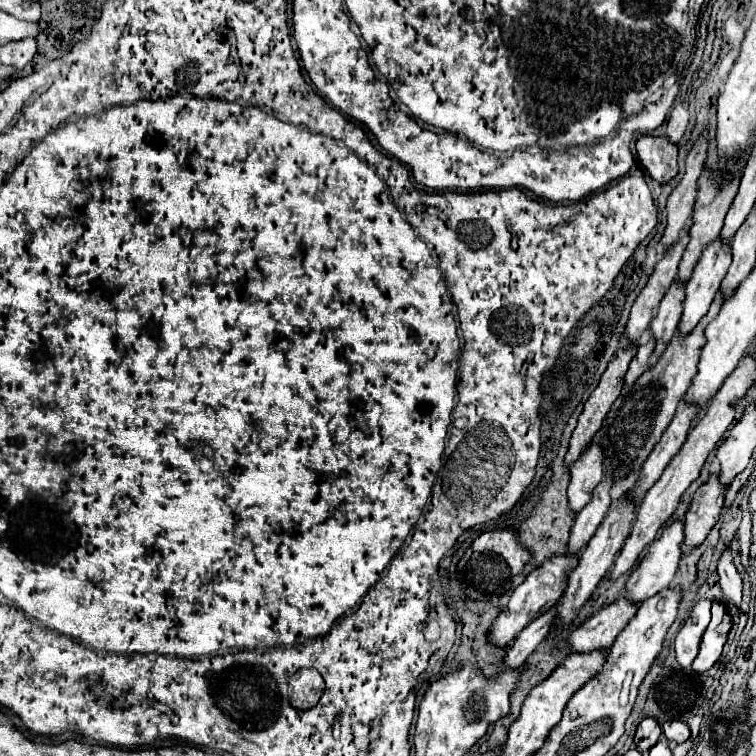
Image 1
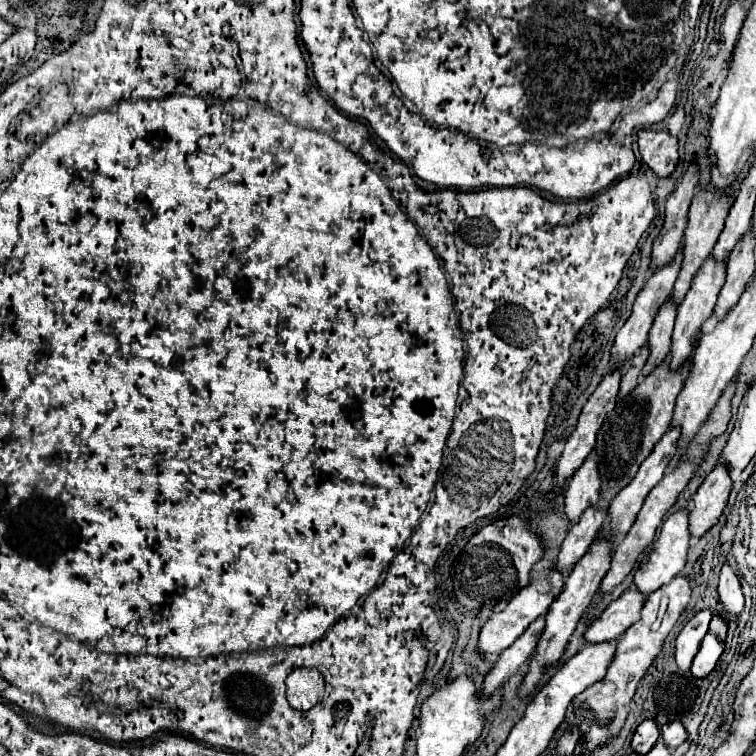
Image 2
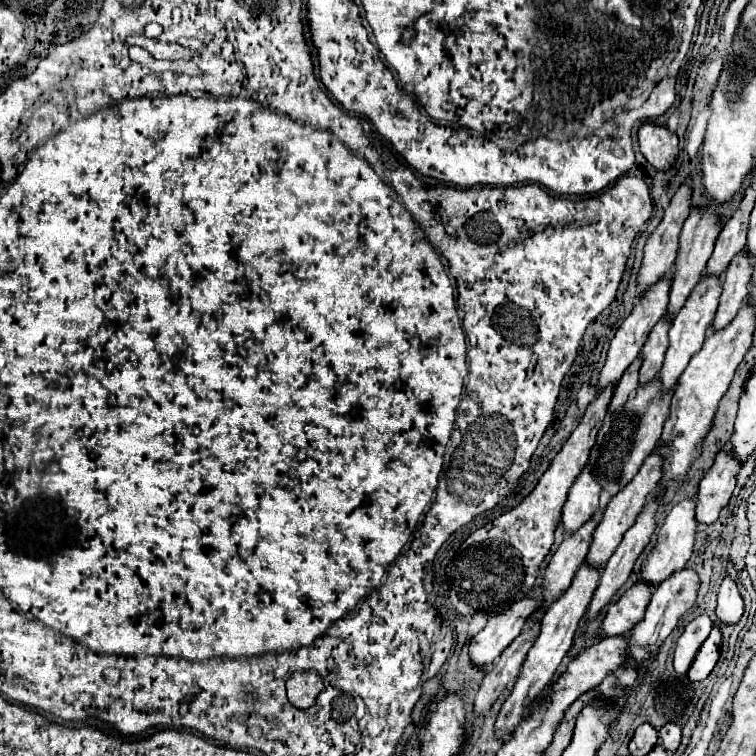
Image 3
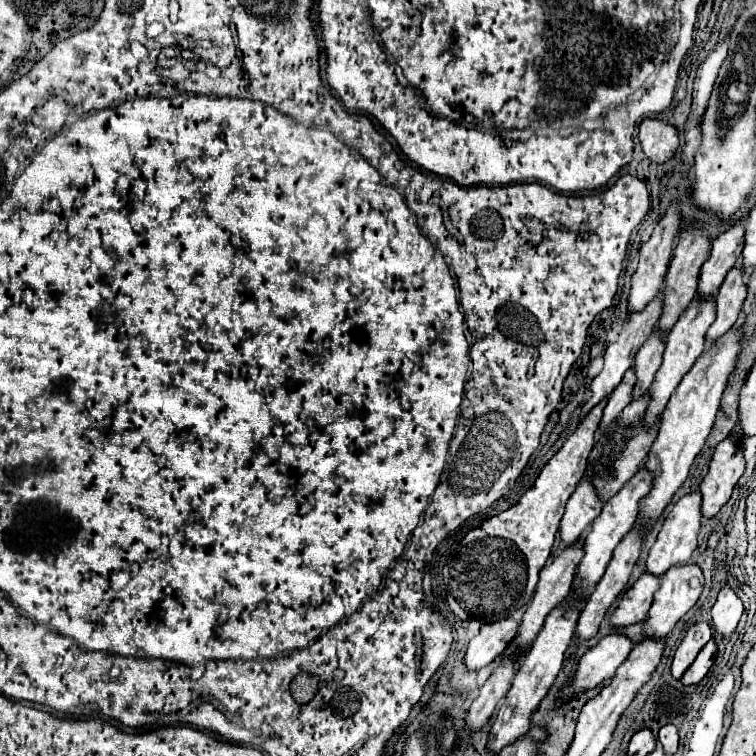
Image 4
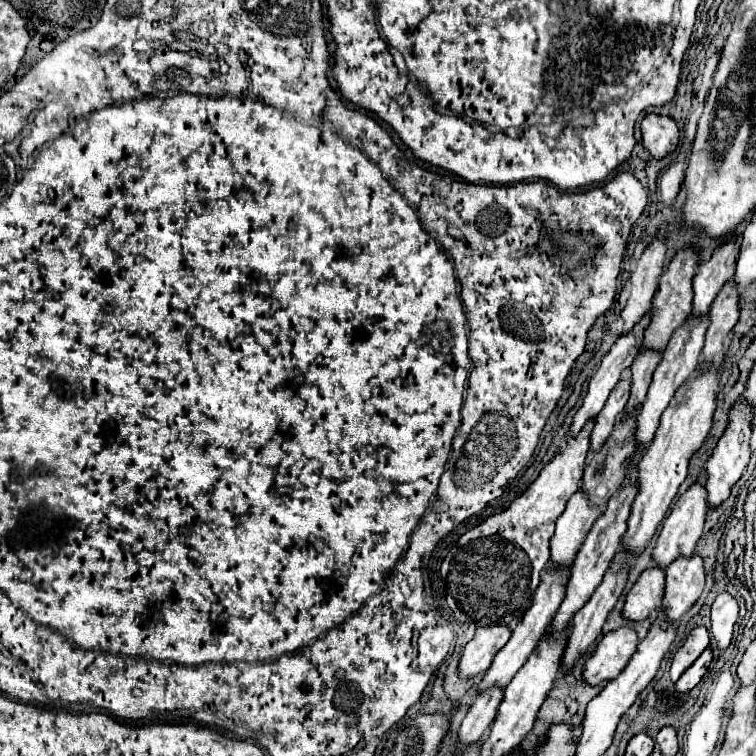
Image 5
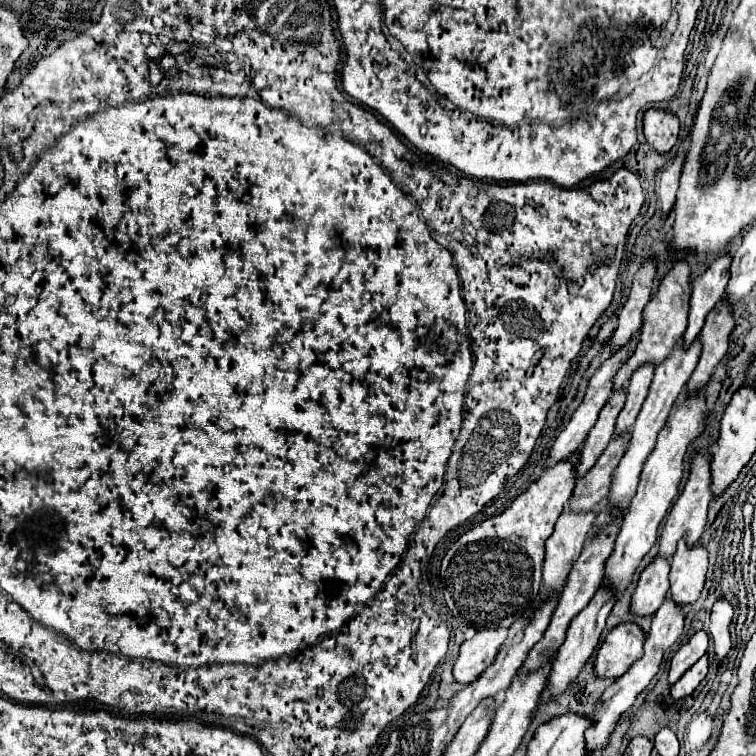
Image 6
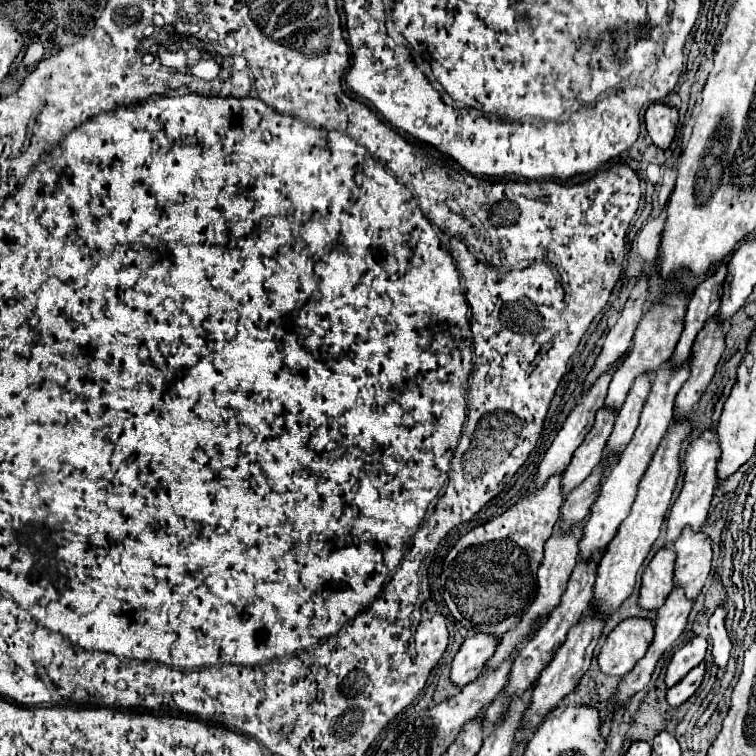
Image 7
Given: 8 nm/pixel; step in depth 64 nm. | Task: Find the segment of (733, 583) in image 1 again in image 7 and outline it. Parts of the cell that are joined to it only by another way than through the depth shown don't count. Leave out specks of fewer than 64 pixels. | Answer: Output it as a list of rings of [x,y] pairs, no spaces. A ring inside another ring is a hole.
[[[720,606],[710,616],[710,622],[708,622],[710,638],[712,638],[712,658],[718,668],[724,668],[728,664],[730,652],[732,652],[732,644],[726,634],[726,628],[724,628],[724,616],[726,616],[726,610]]]

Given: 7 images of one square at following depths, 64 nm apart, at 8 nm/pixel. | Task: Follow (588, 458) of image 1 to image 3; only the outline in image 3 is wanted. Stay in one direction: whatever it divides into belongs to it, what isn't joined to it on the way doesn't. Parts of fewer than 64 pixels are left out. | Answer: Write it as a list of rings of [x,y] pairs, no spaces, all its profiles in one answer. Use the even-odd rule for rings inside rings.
[[[584,468],[576,482],[572,484],[568,492],[568,500],[562,510],[562,524],[566,534],[576,532],[580,526],[584,526],[600,508],[600,486],[590,474],[590,468]]]

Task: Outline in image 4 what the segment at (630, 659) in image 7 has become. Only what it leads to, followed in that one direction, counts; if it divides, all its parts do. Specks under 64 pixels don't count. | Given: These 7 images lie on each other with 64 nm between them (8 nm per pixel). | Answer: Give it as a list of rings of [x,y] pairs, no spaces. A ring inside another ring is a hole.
[[[608,634],[594,648],[590,648],[578,662],[578,672],[572,678],[572,684],[560,692],[560,698],[570,698],[576,692],[584,692],[600,686],[604,680],[610,680],[618,666],[632,652],[634,642],[626,634]]]

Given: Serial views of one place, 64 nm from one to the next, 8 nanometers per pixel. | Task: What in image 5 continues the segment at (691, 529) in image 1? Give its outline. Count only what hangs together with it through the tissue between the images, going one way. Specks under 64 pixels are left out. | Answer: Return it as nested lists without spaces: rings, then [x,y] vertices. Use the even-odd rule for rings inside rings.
[[[740,396],[740,400],[732,406],[732,412],[728,414],[728,428],[724,430],[722,438],[718,440],[712,458],[706,462],[706,472],[708,472],[708,480],[706,480],[706,490],[708,490],[708,504],[716,506],[720,502],[724,502],[730,496],[730,488],[740,480],[748,460],[750,460],[750,436],[752,436],[752,408],[750,404],[746,404],[746,400],[742,400],[744,396]]]

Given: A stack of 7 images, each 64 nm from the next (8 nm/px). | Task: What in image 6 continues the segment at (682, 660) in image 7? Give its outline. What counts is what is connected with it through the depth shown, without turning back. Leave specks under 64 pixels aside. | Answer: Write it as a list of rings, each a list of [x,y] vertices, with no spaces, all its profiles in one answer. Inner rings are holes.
[[[700,630],[674,654],[670,672],[668,672],[670,686],[676,684],[684,676],[684,672],[690,670],[706,654],[706,648],[708,648],[708,636],[706,636],[706,632]]]

